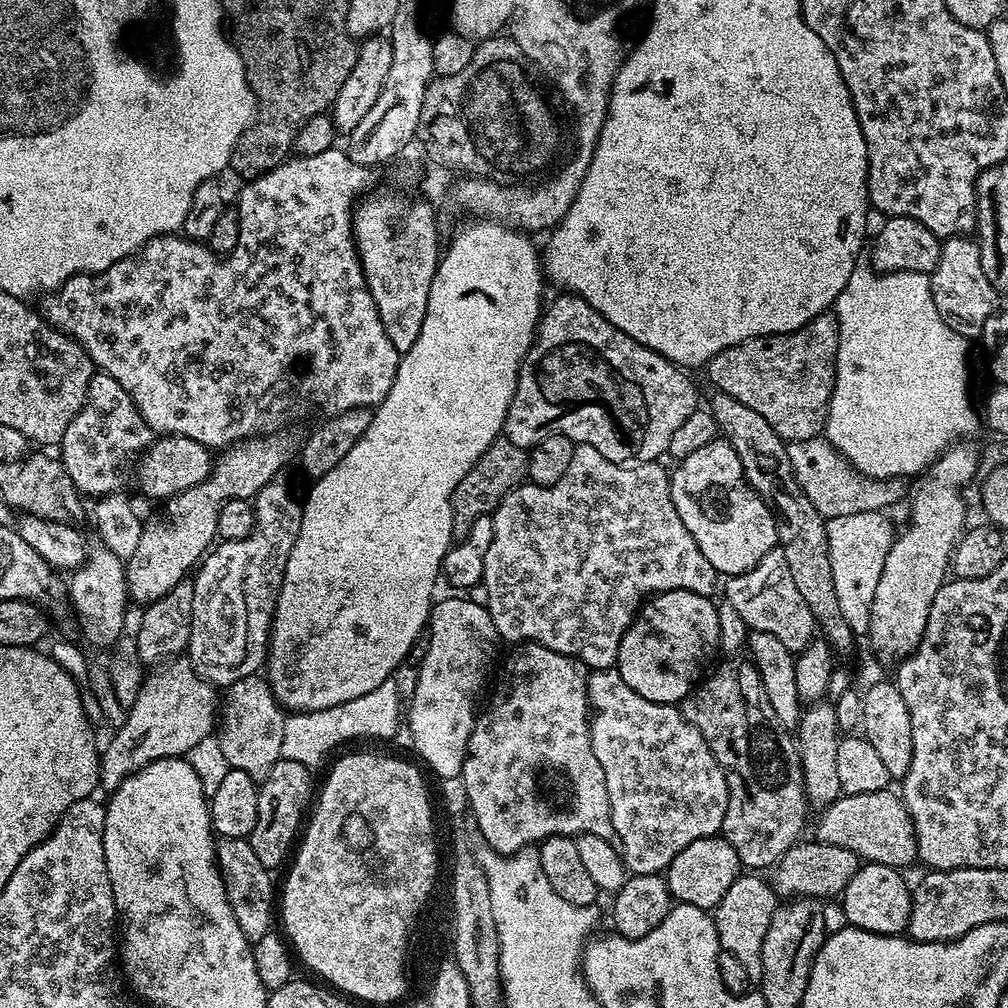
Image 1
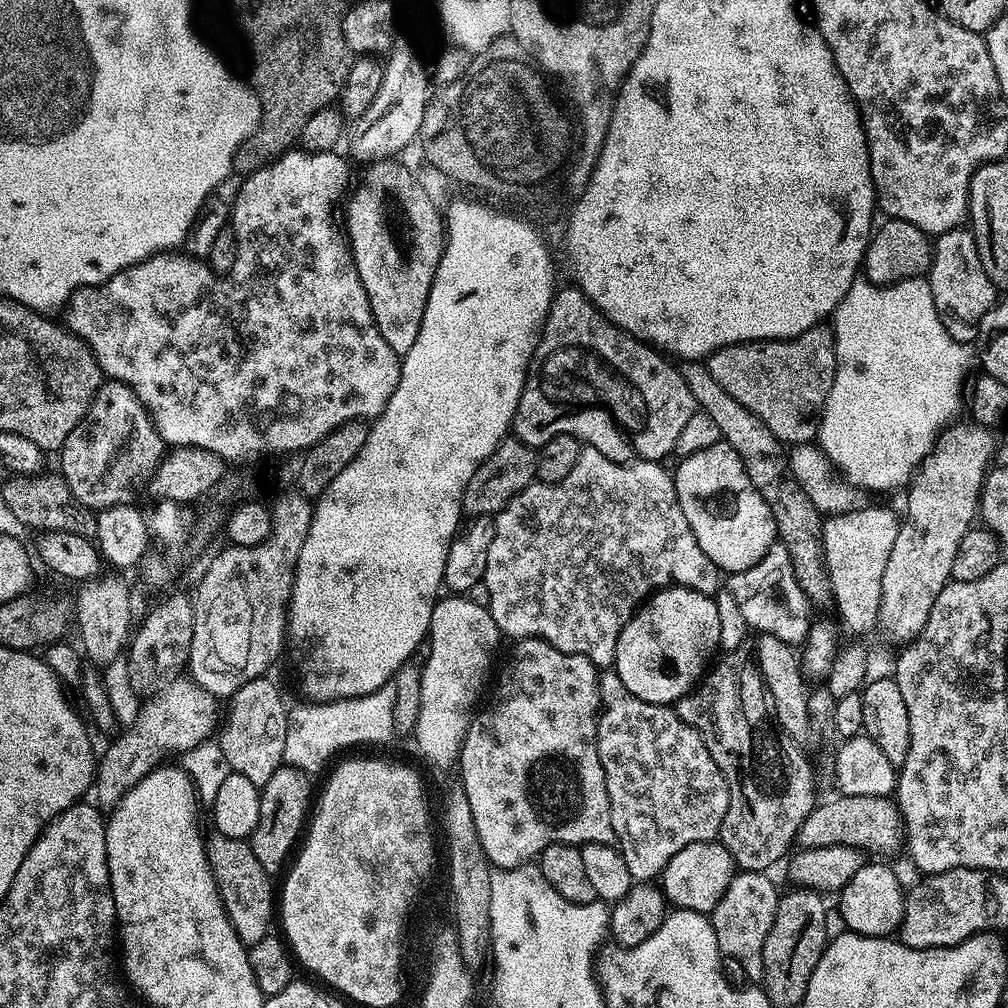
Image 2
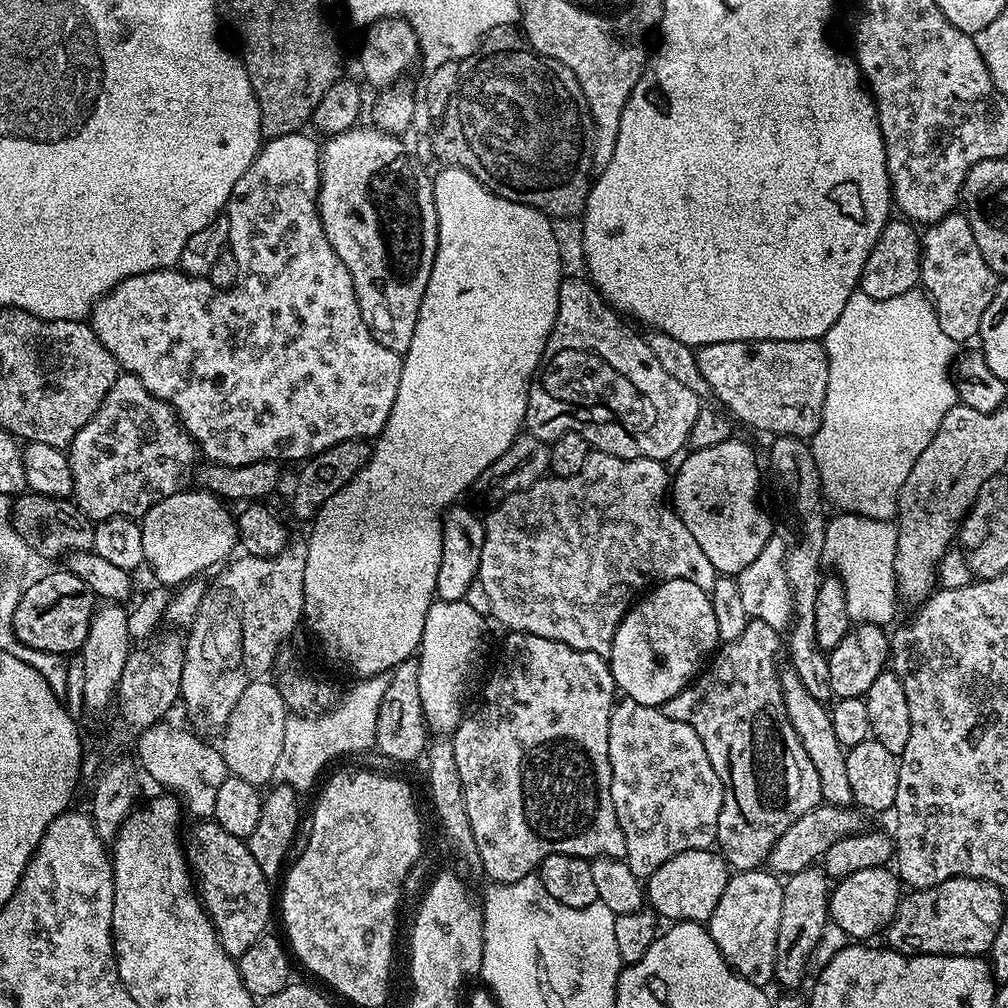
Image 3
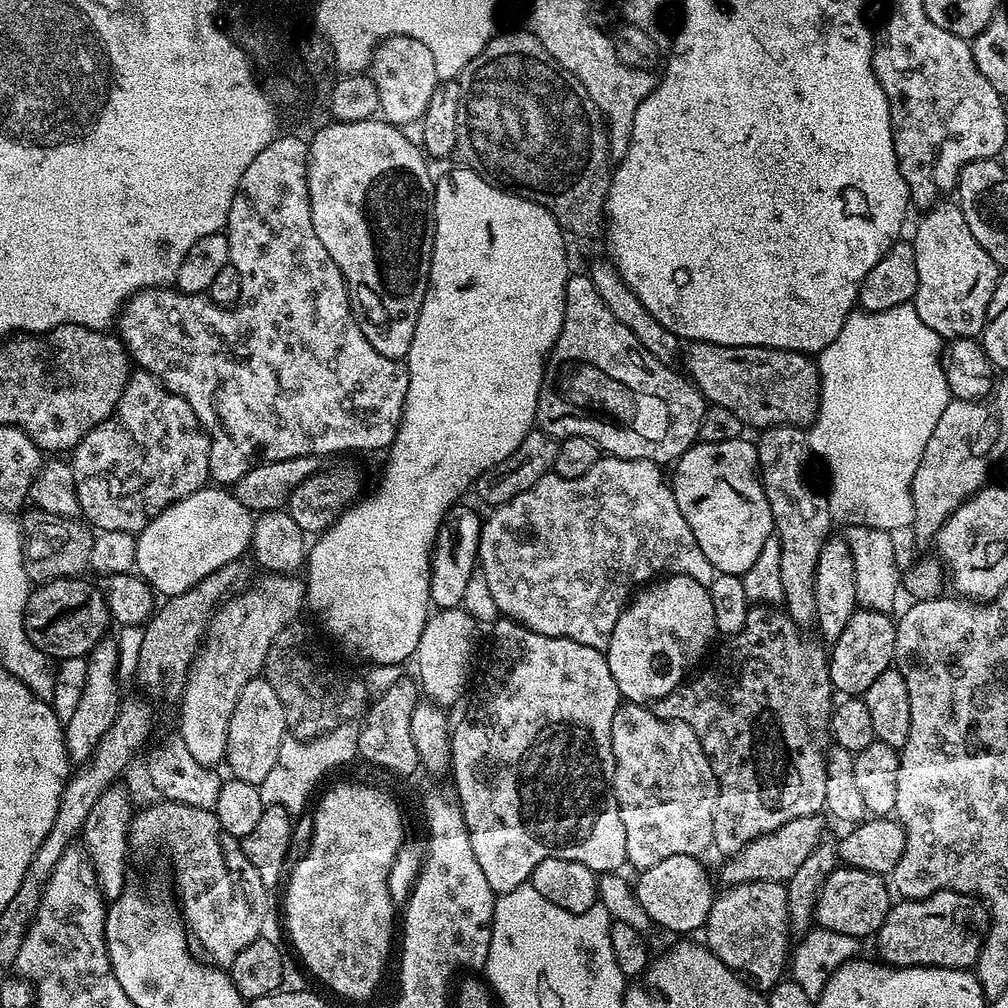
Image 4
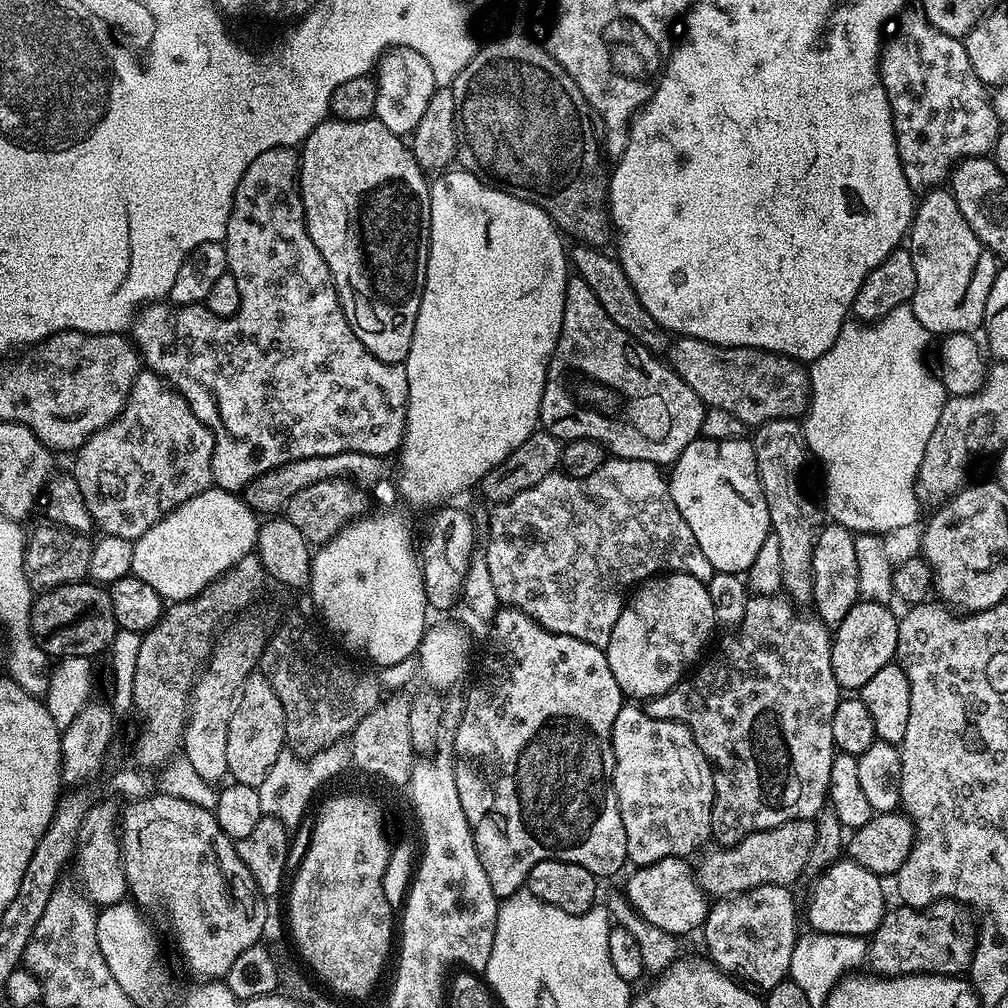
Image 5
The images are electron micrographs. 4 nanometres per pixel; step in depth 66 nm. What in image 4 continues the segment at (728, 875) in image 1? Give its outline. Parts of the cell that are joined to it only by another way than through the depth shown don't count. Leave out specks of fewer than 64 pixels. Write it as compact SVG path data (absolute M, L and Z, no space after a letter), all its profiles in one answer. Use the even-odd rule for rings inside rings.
M674 854L674 858L665 858L658 866L650 866L637 875L640 877L634 880L634 891L653 925L661 924L668 932L699 933L707 924L714 891L707 870L700 863L697 857Z

